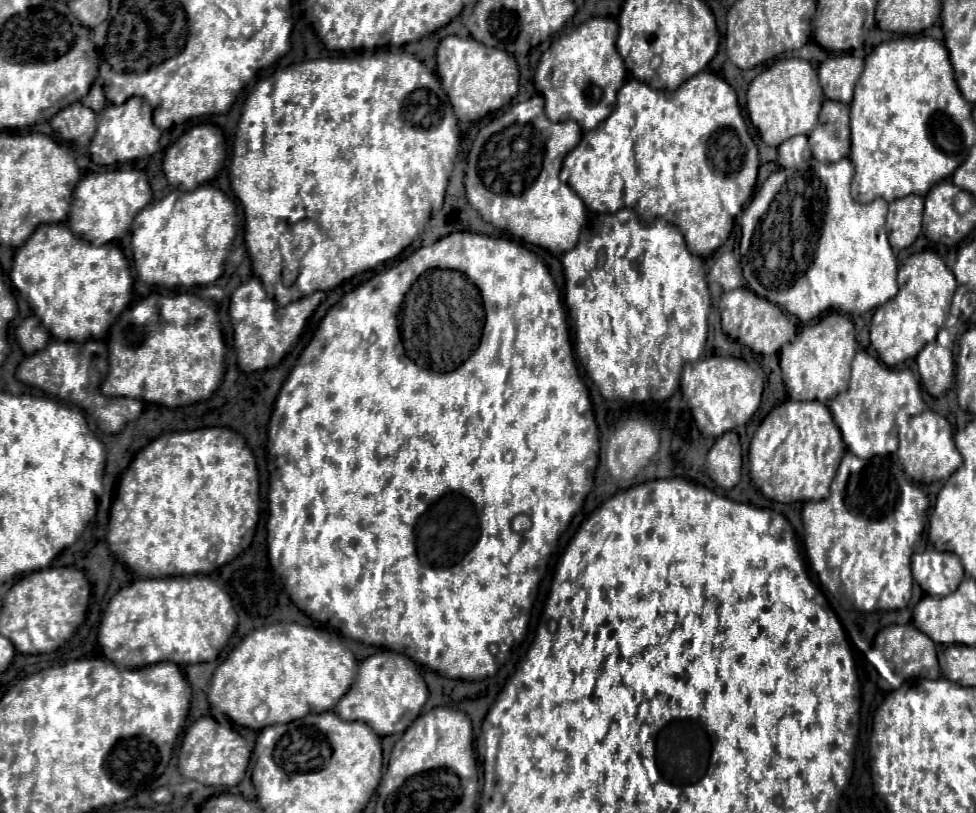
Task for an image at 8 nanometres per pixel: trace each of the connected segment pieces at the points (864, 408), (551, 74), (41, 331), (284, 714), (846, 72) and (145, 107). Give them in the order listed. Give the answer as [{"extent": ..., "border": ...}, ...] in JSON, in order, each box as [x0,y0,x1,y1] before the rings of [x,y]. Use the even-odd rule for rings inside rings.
[{"extent":[830,351,924,460],"border":[[[858,351],[852,361],[852,379],[848,391],[836,395],[830,403],[832,417],[842,431],[842,439],[850,453],[860,459],[870,460],[876,455],[888,455],[898,449],[896,415],[914,417],[924,411],[920,383],[910,369],[886,367],[866,351]]]},{"extent":[534,17,626,131],"border":[[[594,17],[572,33],[554,39],[550,49],[542,53],[534,85],[546,99],[546,113],[550,121],[576,121],[584,131],[588,131],[612,113],[616,93],[626,81],[626,67],[616,49],[616,37],[618,23],[614,19]]]},{"extent":[16,315,50,355],"border":[[[30,315],[16,329],[16,339],[24,353],[32,355],[40,349],[46,349],[46,345],[50,343],[50,333],[44,329],[44,325],[40,325],[40,319],[36,315]]]},{"extent":[208,623,358,729],"border":[[[274,623],[248,633],[240,645],[228,655],[228,659],[214,671],[208,691],[208,701],[212,707],[220,709],[236,725],[262,729],[276,723],[289,723],[308,713],[324,713],[336,707],[338,699],[348,691],[355,680],[358,663],[354,653],[350,653],[338,635],[328,633],[318,627],[304,627],[298,623]],[[256,707],[266,707],[266,717],[258,721],[254,717]]]},{"extent":[818,55,864,105],"border":[[[838,55],[826,59],[818,69],[824,95],[832,101],[848,105],[852,101],[852,93],[862,69],[864,61],[852,55]]]},{"extent":[90,97,160,165],"border":[[[130,97],[122,105],[108,105],[98,115],[98,129],[90,143],[90,155],[92,161],[98,165],[114,165],[132,159],[144,159],[158,151],[158,141],[160,129],[152,121],[152,107],[140,97]]]}]

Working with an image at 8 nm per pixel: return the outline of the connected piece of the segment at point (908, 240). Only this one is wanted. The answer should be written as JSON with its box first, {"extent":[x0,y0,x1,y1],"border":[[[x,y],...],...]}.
{"extent":[888,197,924,251],"border":[[[902,197],[890,203],[888,213],[888,237],[894,251],[910,247],[922,231],[922,211],[924,199],[922,197]]]}

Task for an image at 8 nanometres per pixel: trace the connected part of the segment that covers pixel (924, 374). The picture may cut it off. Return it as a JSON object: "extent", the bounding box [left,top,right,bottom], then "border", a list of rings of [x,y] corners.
{"extent":[916,341,954,397],"border":[[[932,341],[918,353],[916,363],[922,386],[926,387],[932,397],[942,397],[952,385],[954,377],[952,351]]]}

